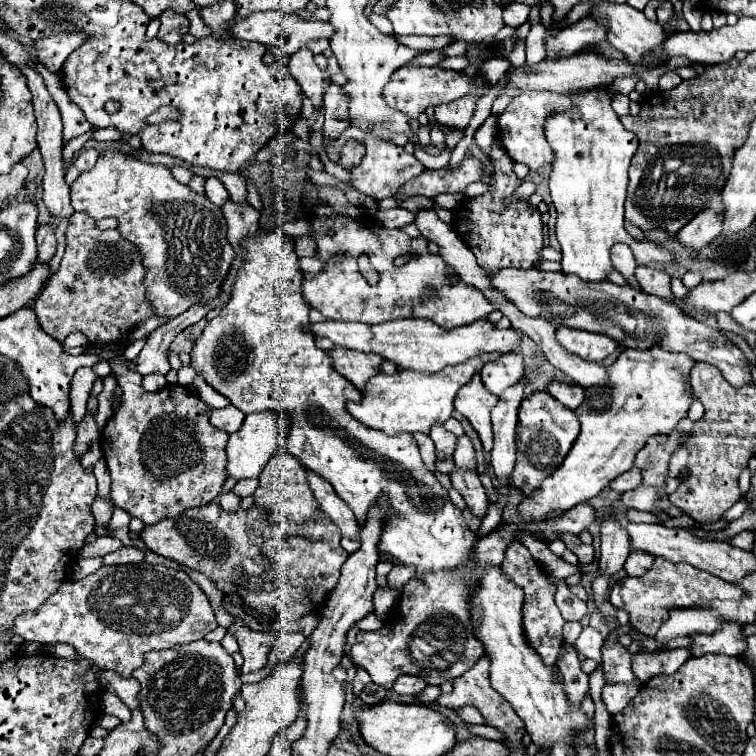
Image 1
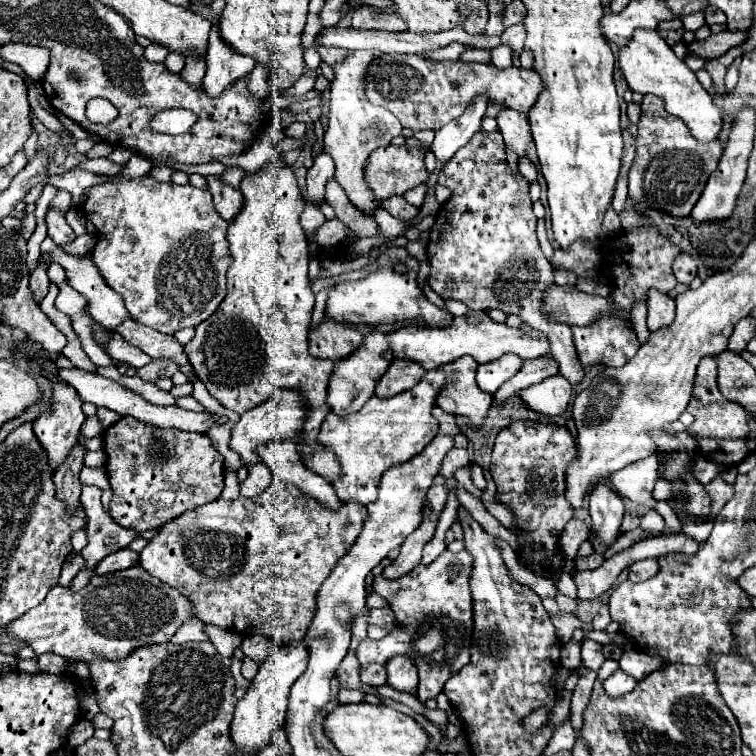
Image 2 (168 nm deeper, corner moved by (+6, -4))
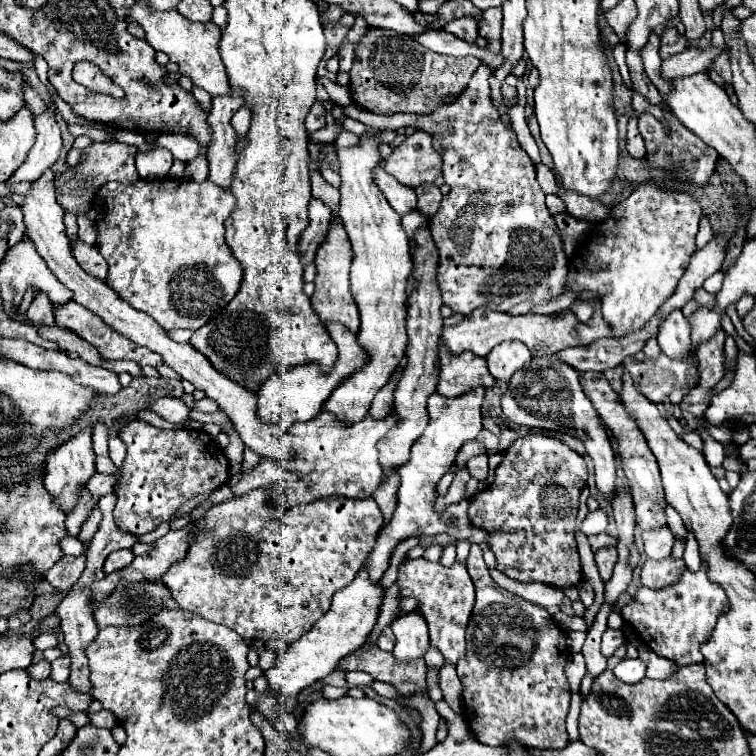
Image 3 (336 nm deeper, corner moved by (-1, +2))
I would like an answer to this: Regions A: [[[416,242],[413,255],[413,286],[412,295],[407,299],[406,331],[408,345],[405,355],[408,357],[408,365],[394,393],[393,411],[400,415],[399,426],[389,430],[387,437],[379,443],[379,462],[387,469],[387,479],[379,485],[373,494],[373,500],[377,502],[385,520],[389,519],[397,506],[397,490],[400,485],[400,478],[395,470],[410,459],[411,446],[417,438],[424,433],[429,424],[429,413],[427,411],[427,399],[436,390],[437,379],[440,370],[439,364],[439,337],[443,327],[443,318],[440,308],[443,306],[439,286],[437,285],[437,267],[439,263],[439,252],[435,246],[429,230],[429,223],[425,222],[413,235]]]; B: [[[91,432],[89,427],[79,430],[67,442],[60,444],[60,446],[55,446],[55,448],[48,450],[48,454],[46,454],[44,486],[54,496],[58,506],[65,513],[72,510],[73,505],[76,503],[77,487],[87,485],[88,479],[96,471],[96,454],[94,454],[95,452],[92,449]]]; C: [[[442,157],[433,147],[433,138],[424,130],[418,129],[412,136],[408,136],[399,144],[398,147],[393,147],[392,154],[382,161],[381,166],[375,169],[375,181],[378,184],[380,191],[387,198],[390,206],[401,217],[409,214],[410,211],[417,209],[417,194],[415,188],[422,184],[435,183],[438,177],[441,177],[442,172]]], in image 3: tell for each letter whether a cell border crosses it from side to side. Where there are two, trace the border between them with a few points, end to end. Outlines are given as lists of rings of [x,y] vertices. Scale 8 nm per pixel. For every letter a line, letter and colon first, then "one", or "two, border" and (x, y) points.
A: one
B: one
C: two, border (381, 165), (397, 181), (414, 189)

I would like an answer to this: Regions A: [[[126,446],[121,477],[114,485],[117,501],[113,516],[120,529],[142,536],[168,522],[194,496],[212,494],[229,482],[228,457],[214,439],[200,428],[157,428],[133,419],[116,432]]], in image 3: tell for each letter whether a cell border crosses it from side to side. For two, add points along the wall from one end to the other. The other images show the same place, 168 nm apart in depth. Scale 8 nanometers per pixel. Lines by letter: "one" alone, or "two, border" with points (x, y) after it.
A: one

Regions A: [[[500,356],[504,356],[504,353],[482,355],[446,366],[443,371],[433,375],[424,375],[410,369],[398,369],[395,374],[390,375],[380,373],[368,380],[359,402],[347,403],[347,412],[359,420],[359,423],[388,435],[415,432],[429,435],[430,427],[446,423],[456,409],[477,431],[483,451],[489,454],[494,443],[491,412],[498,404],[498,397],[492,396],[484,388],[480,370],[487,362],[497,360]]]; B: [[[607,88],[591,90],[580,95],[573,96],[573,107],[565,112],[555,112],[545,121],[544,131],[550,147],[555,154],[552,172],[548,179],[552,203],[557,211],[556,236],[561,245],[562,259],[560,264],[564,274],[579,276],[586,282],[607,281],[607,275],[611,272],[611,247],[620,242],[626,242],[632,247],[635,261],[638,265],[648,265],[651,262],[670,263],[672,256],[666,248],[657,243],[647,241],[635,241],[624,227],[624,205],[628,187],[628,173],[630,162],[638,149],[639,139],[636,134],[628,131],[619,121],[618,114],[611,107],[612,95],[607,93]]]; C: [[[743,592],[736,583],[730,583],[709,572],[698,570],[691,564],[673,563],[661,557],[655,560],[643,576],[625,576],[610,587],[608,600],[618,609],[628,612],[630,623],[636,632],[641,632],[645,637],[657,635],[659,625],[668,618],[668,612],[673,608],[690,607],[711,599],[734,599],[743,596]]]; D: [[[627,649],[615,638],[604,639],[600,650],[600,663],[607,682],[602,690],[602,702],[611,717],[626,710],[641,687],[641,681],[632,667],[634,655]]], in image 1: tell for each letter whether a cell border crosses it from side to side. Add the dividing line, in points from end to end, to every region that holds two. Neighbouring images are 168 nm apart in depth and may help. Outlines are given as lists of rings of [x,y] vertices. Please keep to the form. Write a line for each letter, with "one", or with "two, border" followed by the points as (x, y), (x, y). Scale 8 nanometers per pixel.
A: two, border (479, 373), (477, 372), (457, 391), (453, 401), (454, 408)
B: one
C: one
D: two, border (606, 684), (619, 682), (635, 682), (640, 684)

